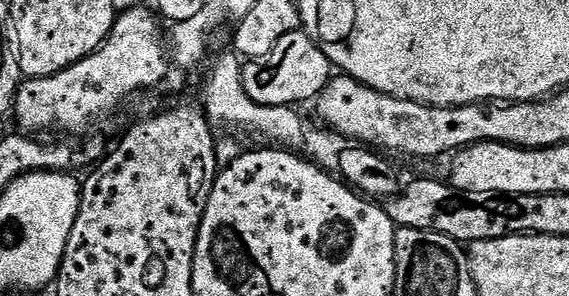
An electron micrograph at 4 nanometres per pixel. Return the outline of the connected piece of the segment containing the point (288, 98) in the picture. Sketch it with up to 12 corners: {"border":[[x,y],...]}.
{"border":[[307,33],[245,60],[254,103],[315,102],[334,66]]}

